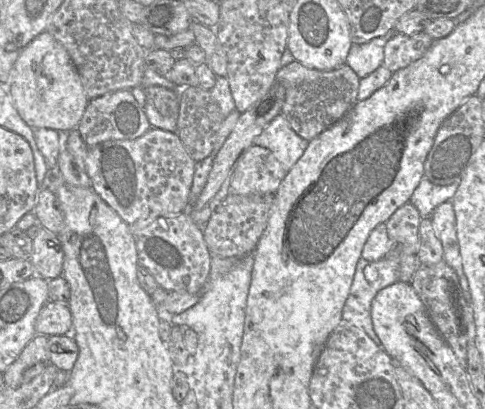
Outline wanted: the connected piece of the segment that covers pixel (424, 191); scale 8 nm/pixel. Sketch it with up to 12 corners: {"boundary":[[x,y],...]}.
{"boundary":[[423,177],[410,203],[422,218],[453,199],[461,180],[440,186]]}

